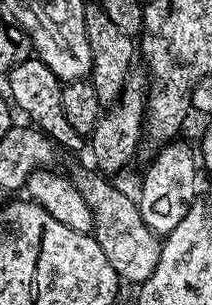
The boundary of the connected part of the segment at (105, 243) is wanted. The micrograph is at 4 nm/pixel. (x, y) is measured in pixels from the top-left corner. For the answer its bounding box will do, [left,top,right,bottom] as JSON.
[71,169,161,286]

